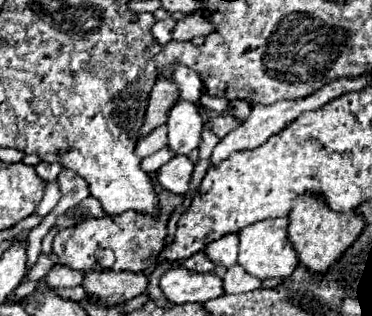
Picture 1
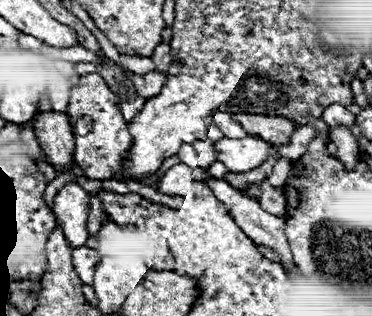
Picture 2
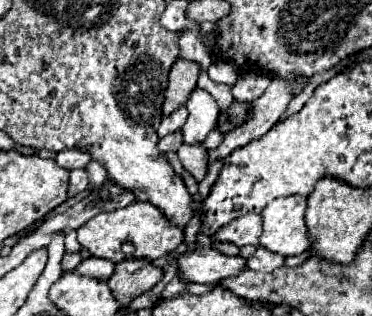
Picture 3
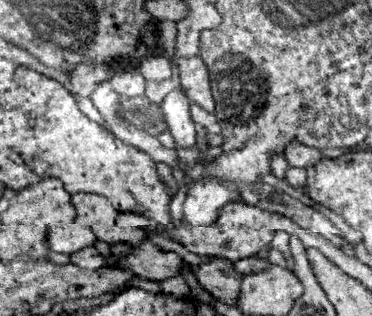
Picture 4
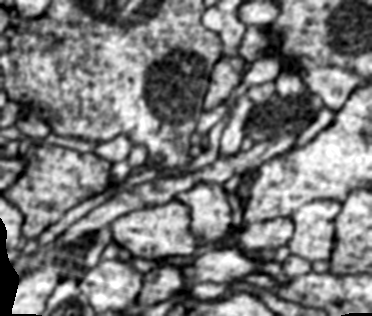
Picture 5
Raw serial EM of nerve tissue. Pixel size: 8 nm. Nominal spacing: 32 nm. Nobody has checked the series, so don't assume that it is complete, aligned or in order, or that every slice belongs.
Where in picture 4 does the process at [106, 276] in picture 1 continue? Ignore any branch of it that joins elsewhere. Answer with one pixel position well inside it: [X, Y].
[217, 277]

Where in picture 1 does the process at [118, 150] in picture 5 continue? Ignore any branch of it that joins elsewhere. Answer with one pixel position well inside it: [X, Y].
[49, 172]

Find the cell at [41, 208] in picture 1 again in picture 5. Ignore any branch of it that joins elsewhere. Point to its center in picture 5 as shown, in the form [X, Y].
[120, 171]

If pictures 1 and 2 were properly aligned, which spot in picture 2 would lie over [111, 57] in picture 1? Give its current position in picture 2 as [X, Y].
[303, 68]

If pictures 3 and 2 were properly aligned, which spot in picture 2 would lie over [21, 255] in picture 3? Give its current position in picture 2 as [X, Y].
[62, 19]

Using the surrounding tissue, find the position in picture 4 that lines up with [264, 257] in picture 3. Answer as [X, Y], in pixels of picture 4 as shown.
[87, 253]

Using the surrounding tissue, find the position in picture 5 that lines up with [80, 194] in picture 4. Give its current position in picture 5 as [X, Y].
[331, 200]

